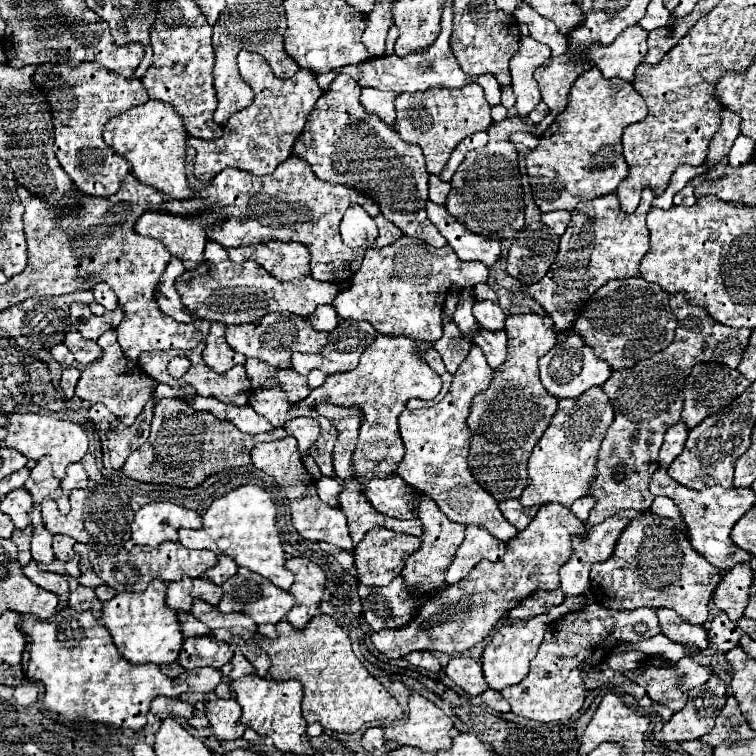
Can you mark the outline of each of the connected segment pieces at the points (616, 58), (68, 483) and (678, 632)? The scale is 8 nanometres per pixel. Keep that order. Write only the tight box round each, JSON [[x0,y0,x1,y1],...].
[[587,24,647,82],[61,462,87,490],[657,608,707,648]]

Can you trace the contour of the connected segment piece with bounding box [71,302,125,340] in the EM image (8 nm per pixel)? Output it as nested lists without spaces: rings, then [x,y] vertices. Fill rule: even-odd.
[[[73,302],[71,304],[71,322],[75,326],[75,330],[79,330],[83,336],[97,340],[103,332],[113,330],[119,326],[119,322],[123,320],[125,312],[121,306],[117,306],[115,310],[107,310],[103,316],[95,316],[87,304],[81,302]]]

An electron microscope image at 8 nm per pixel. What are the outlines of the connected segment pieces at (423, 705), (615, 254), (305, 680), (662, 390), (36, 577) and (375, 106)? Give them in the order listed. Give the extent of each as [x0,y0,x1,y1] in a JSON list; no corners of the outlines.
[[385,694,451,752],[521,188,653,332],[259,614,401,732],[587,296,751,526],[23,560,69,594],[361,88,397,126]]

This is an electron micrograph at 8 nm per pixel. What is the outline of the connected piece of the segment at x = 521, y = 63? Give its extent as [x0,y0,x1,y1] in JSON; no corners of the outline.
[511,36,551,116]

